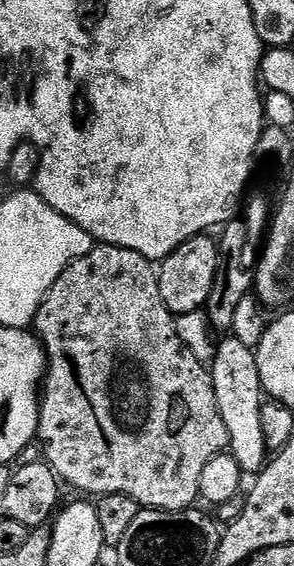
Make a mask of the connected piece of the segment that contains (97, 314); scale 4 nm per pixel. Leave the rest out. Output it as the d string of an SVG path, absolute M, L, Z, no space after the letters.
M104 244L94 245L93 250L87 256L83 256L79 260L71 262L69 266L59 276L59 280L55 280L53 287L45 294L43 304L39 308L35 319L35 333L41 339L45 346L45 356L47 359L47 369L45 372L45 381L43 389L39 394L41 411L39 412L39 428L37 429L37 438L39 446L45 449L43 454L44 461L48 462L53 467L53 471L58 476L62 483L74 486L77 490L82 490L82 495L85 496L100 496L103 494L122 494L123 496L131 496L131 500L137 502L138 507L148 508L151 510L187 510L190 509L198 501L199 498L199 476L203 476L203 468L207 464L207 460L211 460L211 456L216 454L224 454L229 449L229 437L227 436L227 424L223 424L223 416L219 416L219 404L215 400L215 388L213 387L212 373L207 369L206 363L199 361L188 348L183 344L183 340L179 338L176 331L177 319L169 309L167 304L163 304L163 296L159 296L159 284L157 283L157 270L154 263L150 259L145 258L139 252L131 252L127 248L119 248L118 246L107 246Z

